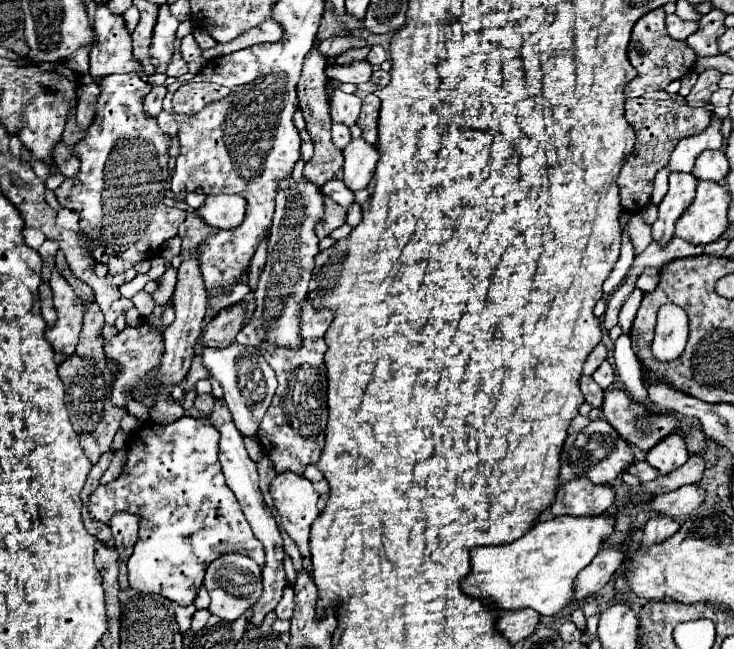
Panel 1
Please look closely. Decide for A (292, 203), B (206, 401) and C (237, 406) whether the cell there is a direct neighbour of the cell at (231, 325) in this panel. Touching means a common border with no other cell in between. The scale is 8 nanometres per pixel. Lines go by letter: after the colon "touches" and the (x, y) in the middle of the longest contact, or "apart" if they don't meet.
A: touches (238, 331)
B: apart
C: touches (215, 346)

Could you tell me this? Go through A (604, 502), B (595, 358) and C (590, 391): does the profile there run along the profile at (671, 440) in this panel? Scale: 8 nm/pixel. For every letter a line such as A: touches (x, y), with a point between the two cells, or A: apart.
A: apart
B: apart
C: apart

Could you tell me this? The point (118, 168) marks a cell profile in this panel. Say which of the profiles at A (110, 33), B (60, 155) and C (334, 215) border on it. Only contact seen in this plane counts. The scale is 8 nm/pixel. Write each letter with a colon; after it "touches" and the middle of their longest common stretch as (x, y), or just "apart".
A: touches (119, 73)
B: touches (79, 163)
C: apart

